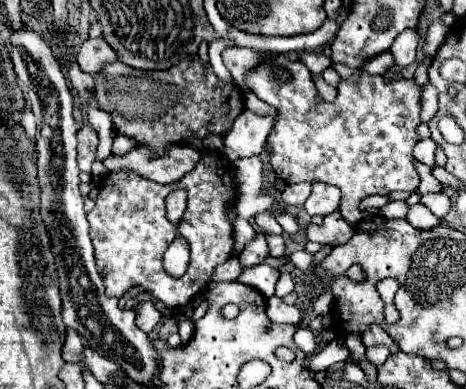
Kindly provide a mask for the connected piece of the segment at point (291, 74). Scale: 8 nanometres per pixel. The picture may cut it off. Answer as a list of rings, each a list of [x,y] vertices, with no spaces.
[[[382,52],[364,62],[360,78],[352,78],[348,82],[340,82],[338,98],[330,102],[318,102],[318,94],[314,82],[310,78],[310,70],[302,60],[290,60],[288,56],[268,56],[252,66],[246,72],[246,86],[260,100],[268,102],[278,110],[278,122],[270,132],[268,142],[272,144],[270,160],[274,174],[284,182],[328,182],[340,188],[342,204],[340,212],[350,222],[356,224],[362,220],[362,210],[358,202],[372,194],[388,194],[392,190],[418,190],[420,176],[414,167],[413,148],[419,141],[416,138],[416,126],[420,124],[420,88],[414,80],[394,80],[386,82],[382,76],[394,64],[390,52]]]

